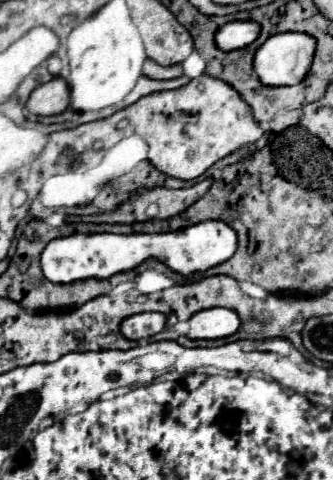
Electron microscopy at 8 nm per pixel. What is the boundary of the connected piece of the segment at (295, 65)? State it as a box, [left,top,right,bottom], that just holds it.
[254,33,316,85]

